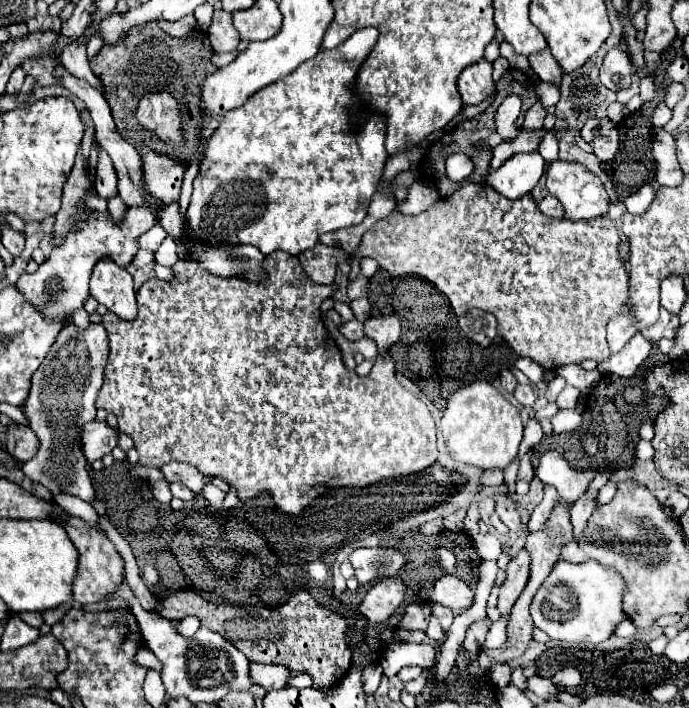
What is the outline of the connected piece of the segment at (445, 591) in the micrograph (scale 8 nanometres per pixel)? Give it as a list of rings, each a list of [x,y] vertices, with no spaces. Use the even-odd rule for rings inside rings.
[[[444,575],[434,583],[432,595],[428,599],[428,603],[438,603],[444,605],[452,611],[462,611],[468,609],[474,601],[474,593],[472,589],[458,577],[454,575]]]

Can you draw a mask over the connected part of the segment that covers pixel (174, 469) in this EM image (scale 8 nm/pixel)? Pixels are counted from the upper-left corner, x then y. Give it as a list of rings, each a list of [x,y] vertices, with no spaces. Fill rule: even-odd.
[[[166,463],[160,467],[160,471],[168,483],[180,481],[188,489],[192,489],[194,493],[200,493],[202,487],[206,485],[206,477],[188,463]]]

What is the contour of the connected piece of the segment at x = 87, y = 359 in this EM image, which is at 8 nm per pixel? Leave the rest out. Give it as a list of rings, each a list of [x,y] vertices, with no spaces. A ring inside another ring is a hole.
[[[68,323],[32,377],[32,391],[26,399],[24,415],[40,439],[40,451],[22,465],[22,471],[32,481],[46,485],[52,493],[66,491],[84,501],[94,499],[92,479],[86,469],[88,461],[80,449],[80,427],[86,421],[94,421],[94,401],[102,387],[108,351],[108,335],[102,323],[90,323],[86,329]]]

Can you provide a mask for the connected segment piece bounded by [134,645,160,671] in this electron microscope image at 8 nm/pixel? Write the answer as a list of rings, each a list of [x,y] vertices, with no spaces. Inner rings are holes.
[[[140,645],[140,649],[134,655],[134,663],[136,665],[144,665],[144,667],[152,667],[152,669],[160,671],[160,661],[154,657],[154,653],[146,645]]]

